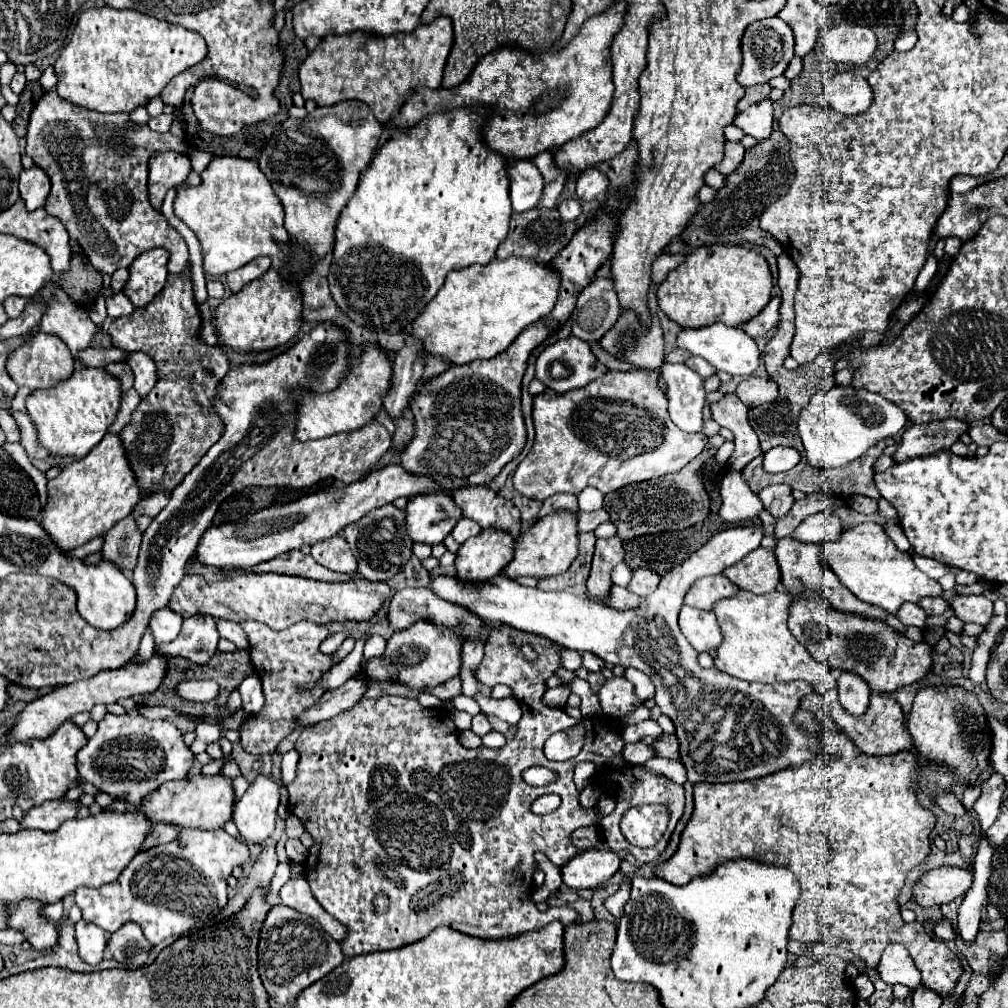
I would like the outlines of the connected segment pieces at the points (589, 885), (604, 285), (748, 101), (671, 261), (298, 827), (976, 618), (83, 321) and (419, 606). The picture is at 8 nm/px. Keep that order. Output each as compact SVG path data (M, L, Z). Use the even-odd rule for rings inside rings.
M588 849L562 867L562 879L572 889L596 889L620 869L620 857L610 849Z
M594 279L580 295L572 311L572 335L582 341L598 341L618 319L618 297L610 279Z
M762 83L760 87L748 87L748 89L746 89L746 95L744 95L742 101L738 103L738 111L744 111L744 109L748 109L752 103L760 103L760 101L768 99L770 89L772 89L772 87L770 87L768 83Z
M676 253L676 255L662 255L654 265L652 265L652 271L654 271L654 285L658 285L660 281L666 279L666 273L676 269L682 261L686 259L684 253Z
M290 815L286 819L286 835L288 835L288 839L298 839L302 833L304 833L302 821L296 815Z
M960 595L950 601L956 617L964 623L978 623L982 627L988 625L990 617L994 615L992 601L986 595Z
M48 283L36 299L42 297L46 297L52 305L48 305L48 311L42 317L40 331L58 335L68 345L72 357L76 357L74 361L80 363L78 355L80 351L90 347L90 341L94 339L98 327L86 317L86 313L80 307L76 307L68 299L68 295L64 295L64 291L54 287L54 283Z
M412 587L412 589L402 589L402 591L396 591L396 595L392 597L390 601L390 623L394 629L408 629L410 625L414 625L418 619L430 619L434 623L440 623L440 625L448 625L448 627L458 627L456 631L460 631L464 635L466 641L472 641L474 637L478 637L480 633L480 627L482 627L482 621L474 615L474 613L468 613L464 607L460 605L454 605L454 603L448 603L446 599L440 599L438 595L434 595L428 587Z

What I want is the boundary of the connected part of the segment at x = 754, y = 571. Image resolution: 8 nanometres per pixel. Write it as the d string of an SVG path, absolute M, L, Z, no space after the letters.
M764 547L748 553L740 563L728 567L724 575L740 589L756 595L776 591L776 585L780 583L780 569L774 551Z

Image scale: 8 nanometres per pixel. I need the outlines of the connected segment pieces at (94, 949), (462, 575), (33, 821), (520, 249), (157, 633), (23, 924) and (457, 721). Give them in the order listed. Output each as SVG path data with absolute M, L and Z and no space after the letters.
M80 919L76 923L76 941L78 941L78 955L84 963L98 965L102 961L102 953L106 949L108 939L100 927Z
M496 529L468 539L456 553L456 579L460 583L486 583L500 575L514 557L514 539Z
M54 799L42 805L32 807L24 819L20 821L22 827L28 829L42 829L42 831L54 831L58 829L64 821L74 819L78 809L82 807L82 803L76 801L66 801L66 799Z
M534 207L532 211L514 213L512 221L510 221L508 237L500 243L500 247L496 251L496 257L508 259L508 257L514 255L514 257L532 257L532 259L550 263L554 259L554 255L570 243L576 229L578 229L576 221L562 221L560 215L558 215L558 209Z
M170 607L156 609L150 619L154 641L156 643L170 643L172 639L176 639L176 635L180 633L182 621L184 619L180 619L180 615L176 615Z
M24 899L24 901L12 903L10 905L10 915L8 915L10 927L24 931L26 939L30 941L30 945L34 949L54 947L56 941L58 941L56 923L52 923L52 921L48 921L40 915L42 907L44 907L44 903Z
M454 711L454 713L452 713L452 721L454 721L454 725L456 725L460 731L466 731L466 729L470 729L472 715L462 713L462 711Z

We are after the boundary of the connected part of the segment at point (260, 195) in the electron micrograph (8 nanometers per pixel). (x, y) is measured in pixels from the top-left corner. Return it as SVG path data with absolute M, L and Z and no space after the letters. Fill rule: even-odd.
M214 157L210 165L202 171L202 183L198 187L180 187L178 195L174 199L174 213L180 221L184 221L194 235L200 241L202 247L202 257L204 257L204 273L210 275L224 275L228 271L240 269L252 259L260 255L268 255L274 261L284 261L284 251L280 249L280 241L288 241L290 235L284 229L284 211L282 203L278 201L270 181L264 177L260 171L258 163L252 159L242 159L242 157Z

